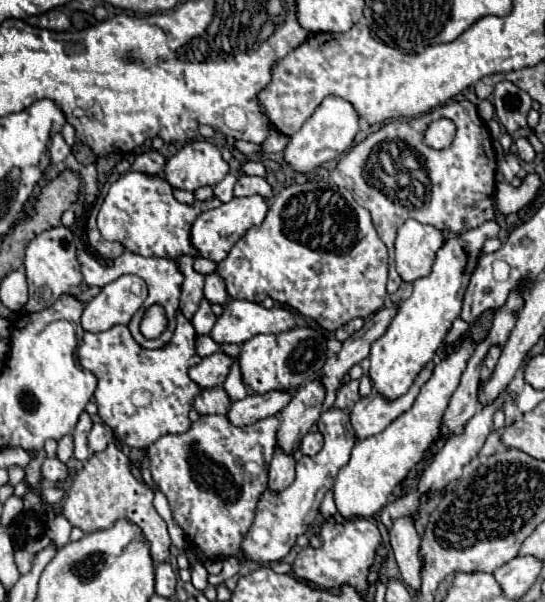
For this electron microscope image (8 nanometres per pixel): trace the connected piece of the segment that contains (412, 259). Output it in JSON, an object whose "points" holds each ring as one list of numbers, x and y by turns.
{"points":[[407,219,399,227,395,241,395,265,401,279,411,283,429,275,435,253,443,243,443,231,433,225,423,225,415,219]]}

